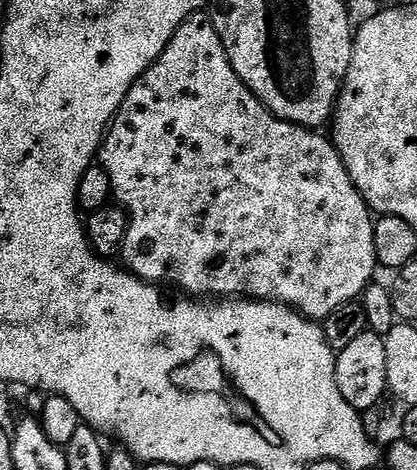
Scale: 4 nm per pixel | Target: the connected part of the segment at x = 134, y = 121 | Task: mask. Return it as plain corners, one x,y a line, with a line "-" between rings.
196,16
181,24
165,52
161,52
159,59
135,81
129,96
125,96
121,108
107,127
107,136
97,155
98,165
109,172
114,201
127,211
130,219
121,251
121,258
127,261
124,262
126,269
145,282
166,284
187,296
279,302
312,320
328,318
337,312
339,306
356,301
376,277
373,244
376,219
371,207
353,184
341,156
335,151
334,141
319,134
322,133
284,122
264,106
263,101
239,79
237,72
233,72
233,64
229,64
221,36
217,36
217,28
211,23
210,17

